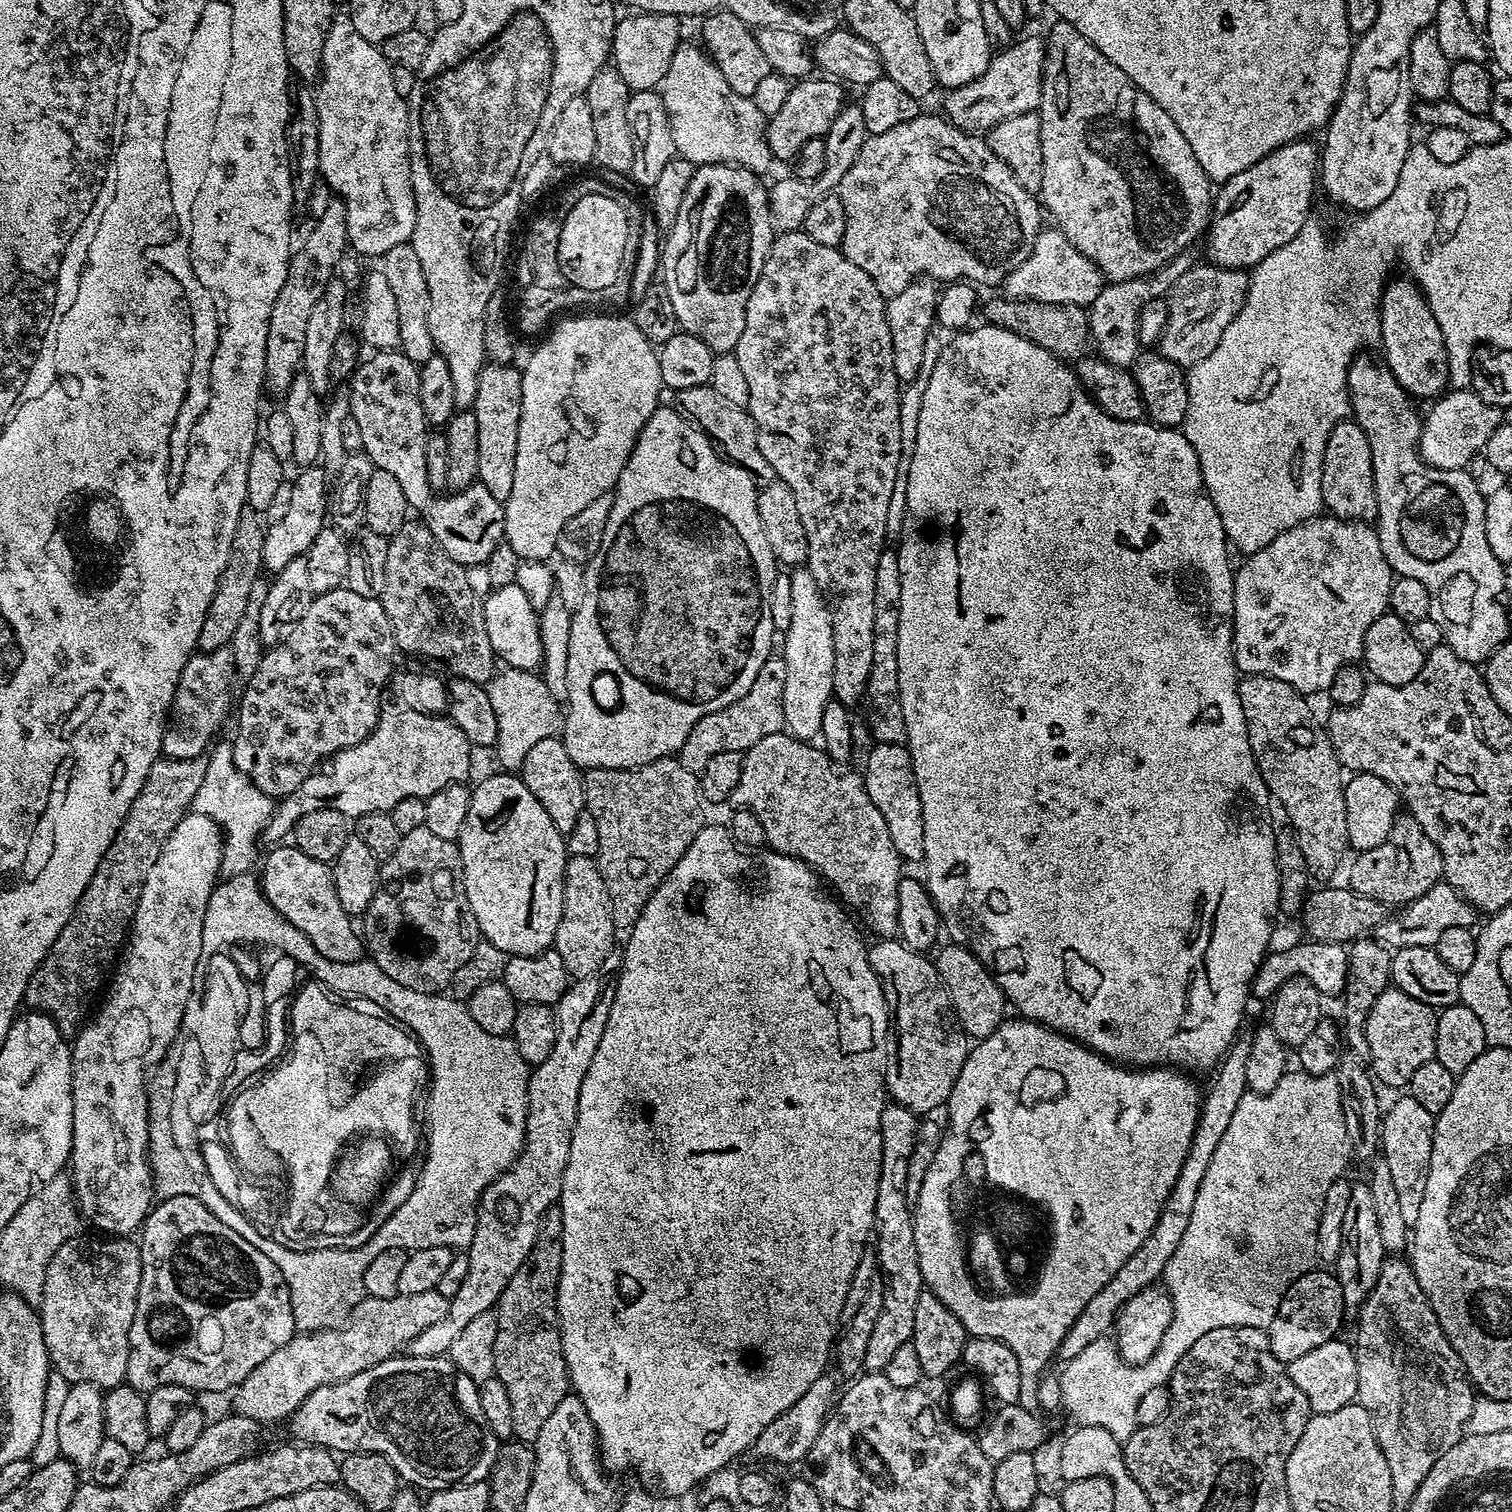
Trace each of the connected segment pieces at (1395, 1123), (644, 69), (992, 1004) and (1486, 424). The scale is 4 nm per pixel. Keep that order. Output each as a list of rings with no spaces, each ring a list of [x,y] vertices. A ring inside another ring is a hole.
[[[1400,1094],[1392,1105],[1387,1105],[1380,1122],[1379,1151],[1390,1166],[1390,1175],[1398,1194],[1402,1218],[1409,1226],[1418,1222],[1418,1209],[1426,1195],[1426,1178],[1430,1178],[1430,1150],[1434,1142],[1436,1117],[1407,1094]]]
[[[641,12],[628,14],[624,21],[614,28],[614,67],[622,74],[622,82],[632,92],[651,92],[664,83],[666,70],[680,48],[681,17],[662,14],[661,12]]]
[[[951,942],[945,945],[945,948],[934,956],[934,963],[948,991],[952,1009],[956,1011],[956,1020],[965,1036],[973,1041],[985,1040],[987,1036],[994,1034],[994,1030],[998,1030],[998,1026],[1006,1019],[1004,991],[998,986],[988,967],[971,950]]]
[[[1448,390],[1435,401],[1428,416],[1423,417],[1420,425],[1420,459],[1431,468],[1442,470],[1467,469],[1472,459],[1479,457],[1486,446],[1486,438],[1494,434],[1494,430],[1502,422],[1502,412],[1499,408],[1492,408],[1478,394],[1470,390]]]

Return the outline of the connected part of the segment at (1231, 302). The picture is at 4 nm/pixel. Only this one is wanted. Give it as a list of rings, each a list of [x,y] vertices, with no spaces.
[[[1211,262],[1203,263],[1193,263],[1192,268],[1174,282],[1168,300],[1166,326],[1158,343],[1160,355],[1170,358],[1170,362],[1179,364],[1185,370],[1202,362],[1202,358],[1214,354],[1214,346],[1222,342],[1226,326],[1230,326],[1238,310],[1242,310],[1248,293],[1250,276],[1247,271],[1219,268]]]

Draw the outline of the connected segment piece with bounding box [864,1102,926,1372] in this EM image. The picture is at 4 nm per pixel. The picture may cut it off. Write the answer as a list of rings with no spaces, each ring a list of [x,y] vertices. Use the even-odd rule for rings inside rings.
[[[895,1102],[885,1103],[882,1110],[880,1133],[882,1134],[882,1170],[878,1178],[878,1196],[874,1201],[874,1248],[876,1260],[880,1263],[879,1275],[884,1281],[882,1310],[878,1322],[866,1345],[864,1368],[869,1372],[883,1372],[886,1362],[902,1347],[909,1343],[914,1334],[914,1314],[918,1298],[926,1291],[922,1270],[918,1270],[918,1249],[914,1246],[914,1222],[912,1208],[906,1193],[907,1166],[913,1153],[917,1113]]]

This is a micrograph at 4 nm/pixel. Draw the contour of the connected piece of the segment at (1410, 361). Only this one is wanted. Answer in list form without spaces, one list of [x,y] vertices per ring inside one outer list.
[[[1411,278],[1389,283],[1380,297],[1379,343],[1384,343],[1383,363],[1409,396],[1436,398],[1449,387],[1448,343],[1442,338],[1440,320],[1434,318],[1420,285]]]

